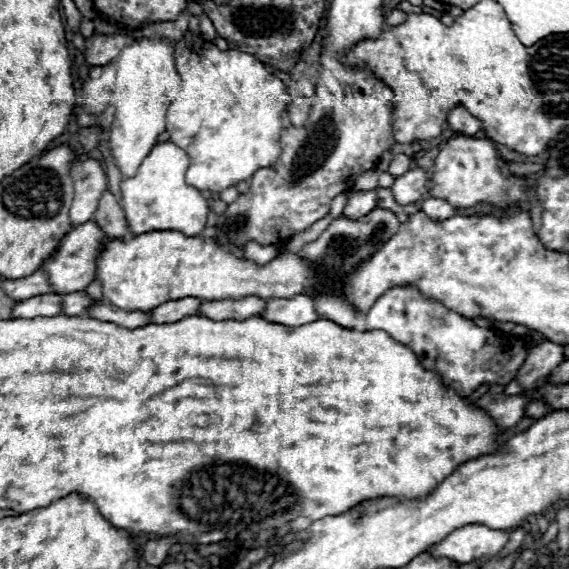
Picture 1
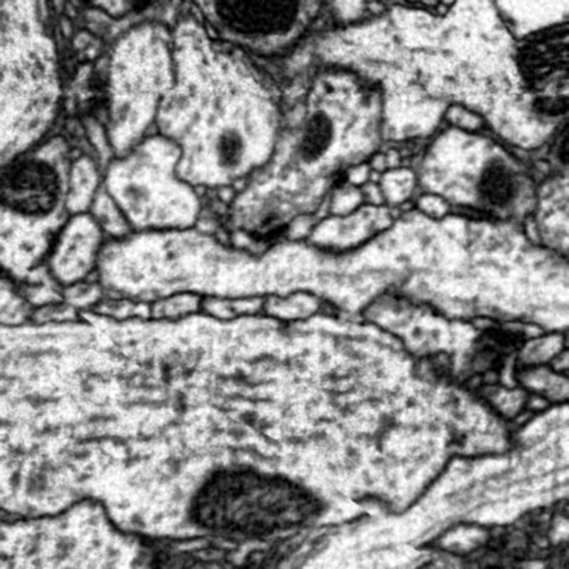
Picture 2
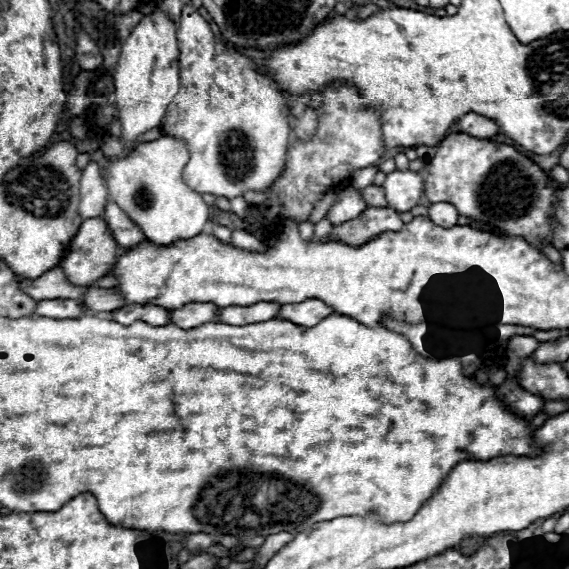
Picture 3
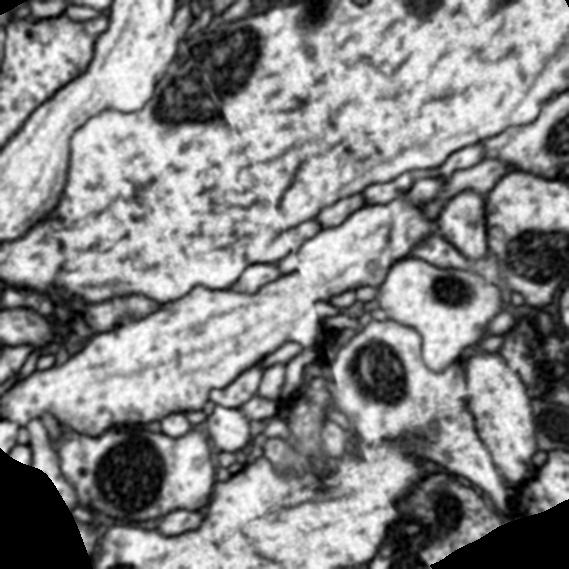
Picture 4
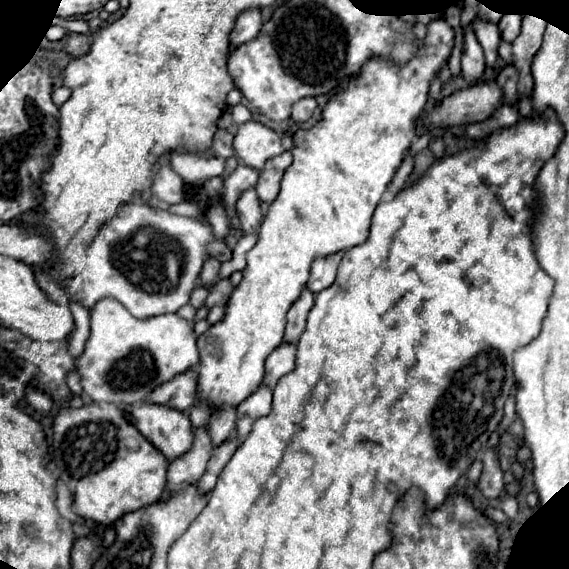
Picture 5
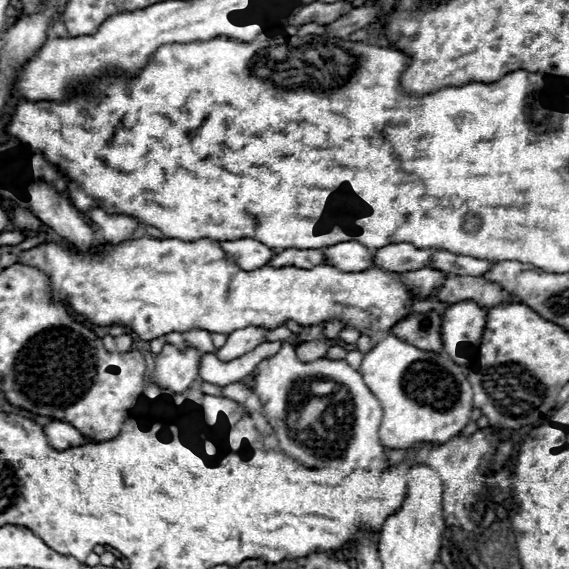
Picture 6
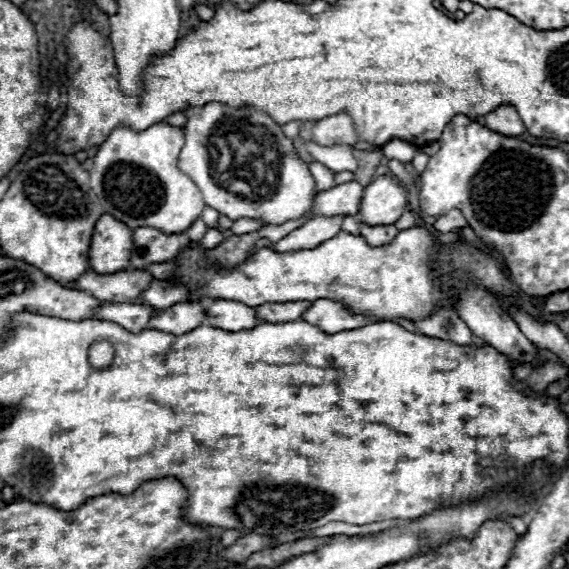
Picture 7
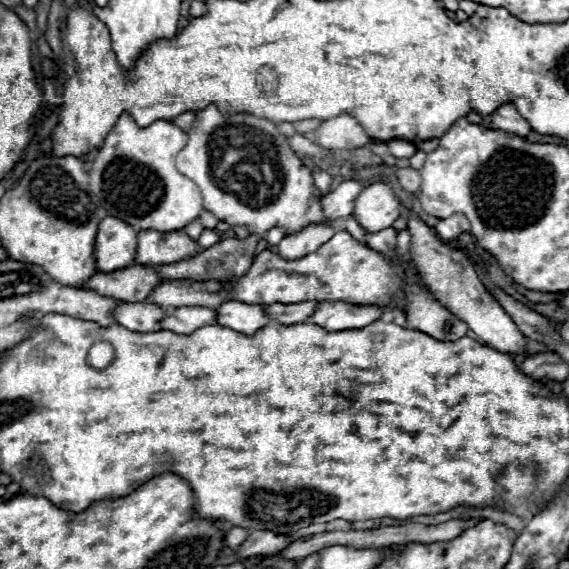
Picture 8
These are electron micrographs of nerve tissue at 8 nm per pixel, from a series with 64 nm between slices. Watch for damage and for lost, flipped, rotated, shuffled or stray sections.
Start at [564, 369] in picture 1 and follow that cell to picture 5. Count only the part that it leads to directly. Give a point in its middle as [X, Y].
[488, 33]

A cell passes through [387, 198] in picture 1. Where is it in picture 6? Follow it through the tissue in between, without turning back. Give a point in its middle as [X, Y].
[212, 370]

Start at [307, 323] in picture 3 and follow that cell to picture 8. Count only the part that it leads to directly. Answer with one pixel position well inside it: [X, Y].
[335, 317]

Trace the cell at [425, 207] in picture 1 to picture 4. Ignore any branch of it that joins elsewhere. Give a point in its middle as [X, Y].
[174, 425]

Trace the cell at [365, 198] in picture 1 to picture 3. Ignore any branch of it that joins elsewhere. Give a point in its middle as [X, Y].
[350, 205]

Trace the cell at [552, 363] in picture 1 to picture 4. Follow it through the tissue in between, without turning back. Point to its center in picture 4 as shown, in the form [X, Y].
[10, 360]

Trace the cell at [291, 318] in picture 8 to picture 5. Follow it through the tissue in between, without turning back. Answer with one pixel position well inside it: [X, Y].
[296, 322]

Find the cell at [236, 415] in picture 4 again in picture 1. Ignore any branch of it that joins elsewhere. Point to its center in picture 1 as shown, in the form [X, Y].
[408, 189]

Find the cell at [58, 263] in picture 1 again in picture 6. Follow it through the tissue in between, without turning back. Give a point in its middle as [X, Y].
[461, 322]

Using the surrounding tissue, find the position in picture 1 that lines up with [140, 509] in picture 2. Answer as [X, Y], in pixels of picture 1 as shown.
[132, 504]

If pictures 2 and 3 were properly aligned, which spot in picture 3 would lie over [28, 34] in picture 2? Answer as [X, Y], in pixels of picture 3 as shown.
[36, 39]

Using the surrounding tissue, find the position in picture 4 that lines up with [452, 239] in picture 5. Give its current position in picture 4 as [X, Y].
[125, 233]

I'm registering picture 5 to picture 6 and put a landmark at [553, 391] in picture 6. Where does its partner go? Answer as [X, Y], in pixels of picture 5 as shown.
[71, 480]

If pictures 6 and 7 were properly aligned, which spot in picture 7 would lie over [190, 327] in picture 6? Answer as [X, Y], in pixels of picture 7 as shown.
[377, 238]

